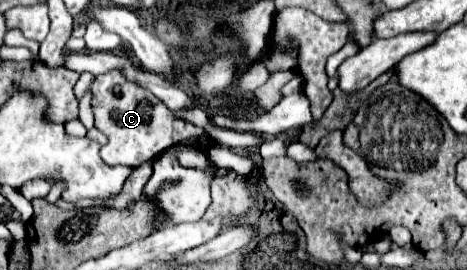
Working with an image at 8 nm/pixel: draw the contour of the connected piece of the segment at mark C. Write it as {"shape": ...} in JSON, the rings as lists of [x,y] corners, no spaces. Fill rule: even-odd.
{"shape":[[[104,73],[94,85],[94,119],[96,129],[108,137],[108,143],[100,149],[100,157],[106,165],[126,165],[140,167],[142,163],[156,159],[156,155],[166,149],[194,139],[198,151],[208,151],[212,147],[222,147],[216,139],[208,137],[202,127],[176,119],[170,109],[152,93],[142,87],[128,83],[120,73]]]}

